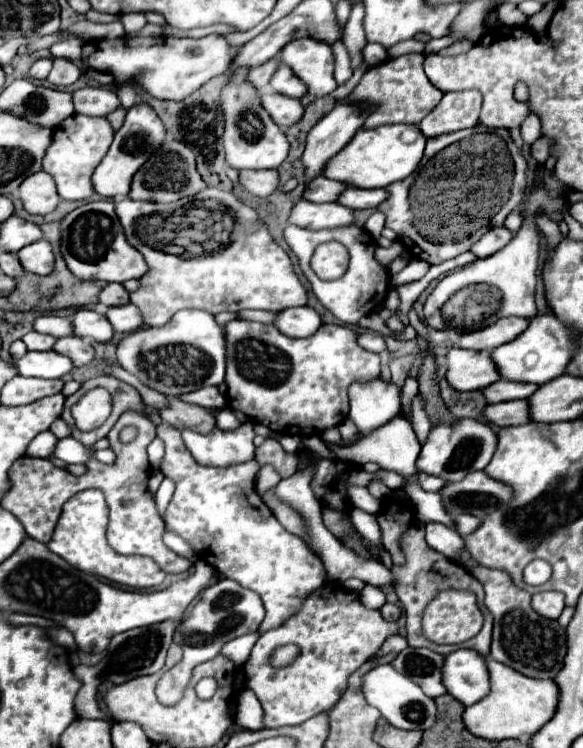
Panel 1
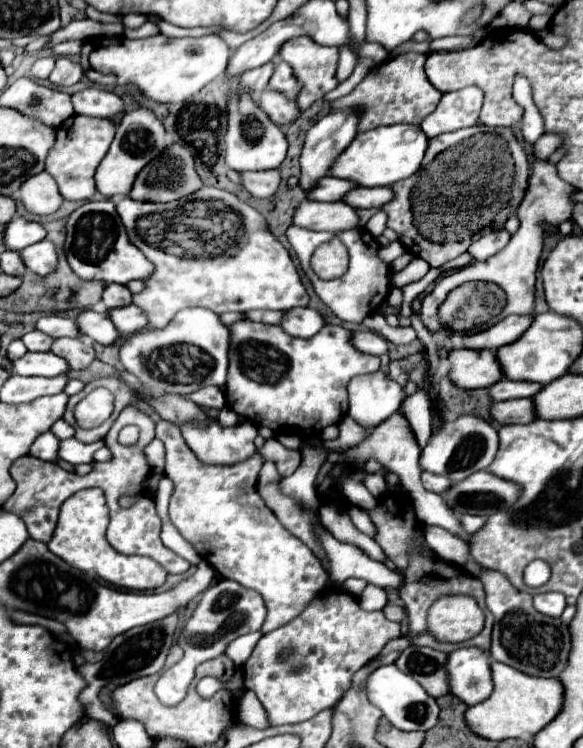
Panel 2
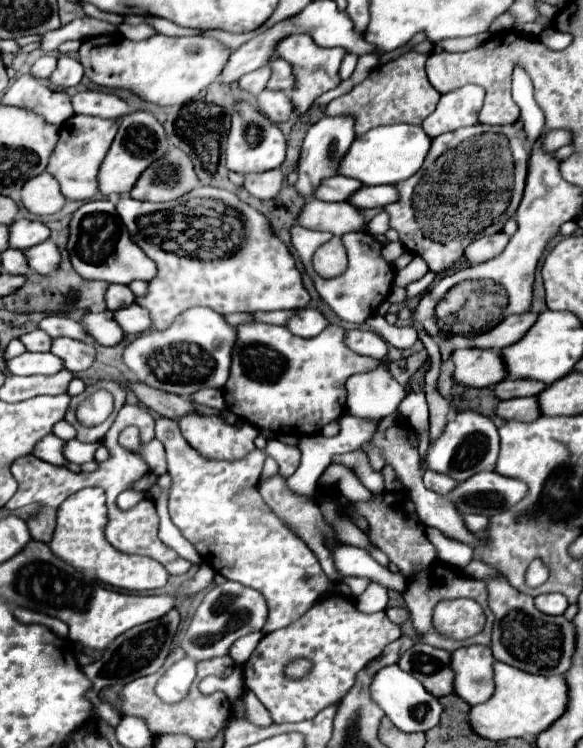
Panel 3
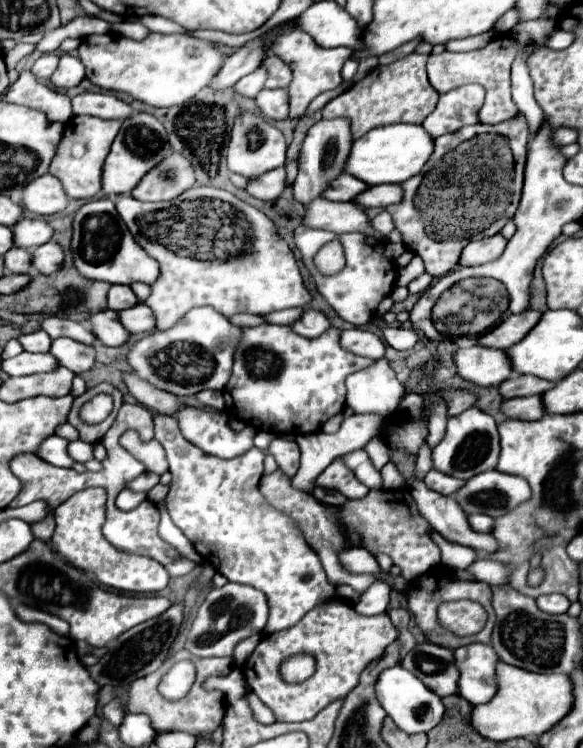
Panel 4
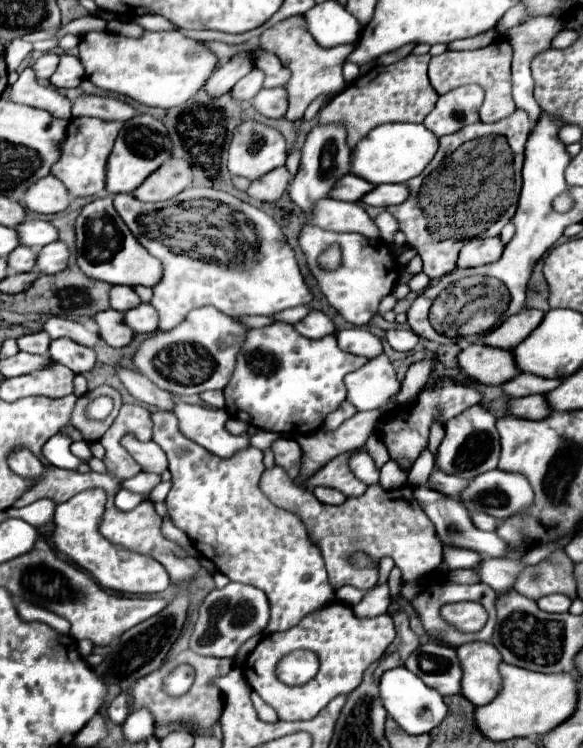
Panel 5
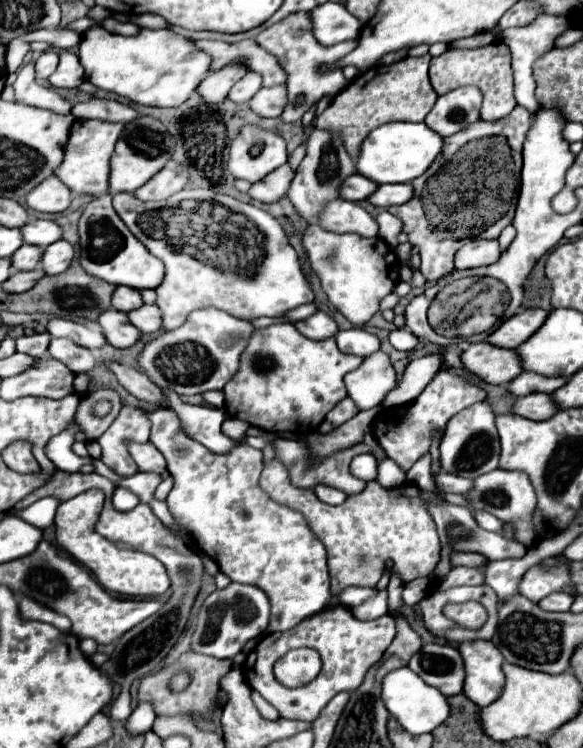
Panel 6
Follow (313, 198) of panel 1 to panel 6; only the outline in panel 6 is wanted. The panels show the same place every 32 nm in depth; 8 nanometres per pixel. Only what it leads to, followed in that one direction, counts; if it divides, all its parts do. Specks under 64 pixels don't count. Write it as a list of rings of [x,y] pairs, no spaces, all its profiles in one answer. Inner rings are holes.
[[[352,174],[350,178],[346,178],[346,180],[340,184],[338,194],[340,194],[342,200],[358,202],[358,200],[368,198],[376,188],[378,188],[376,182],[370,182],[368,178],[362,178],[360,174]]]

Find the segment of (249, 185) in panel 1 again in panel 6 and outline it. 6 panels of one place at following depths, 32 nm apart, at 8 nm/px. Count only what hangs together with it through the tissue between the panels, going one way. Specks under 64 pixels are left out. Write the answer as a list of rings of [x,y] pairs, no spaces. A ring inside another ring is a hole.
[[[284,164],[278,170],[264,176],[262,180],[254,182],[252,188],[248,190],[248,196],[258,202],[266,202],[266,204],[278,202],[282,196],[286,196],[286,190],[288,190],[292,178],[294,178],[294,172],[290,170],[288,164]]]

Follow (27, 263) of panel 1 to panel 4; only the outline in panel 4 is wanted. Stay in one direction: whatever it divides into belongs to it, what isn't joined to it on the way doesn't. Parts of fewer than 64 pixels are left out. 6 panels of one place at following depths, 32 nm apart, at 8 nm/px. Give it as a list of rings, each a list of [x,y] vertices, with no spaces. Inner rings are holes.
[[[46,242],[44,246],[38,246],[32,252],[32,266],[40,272],[40,274],[52,274],[54,270],[58,270],[62,266],[64,260],[64,250],[60,244],[56,242]]]

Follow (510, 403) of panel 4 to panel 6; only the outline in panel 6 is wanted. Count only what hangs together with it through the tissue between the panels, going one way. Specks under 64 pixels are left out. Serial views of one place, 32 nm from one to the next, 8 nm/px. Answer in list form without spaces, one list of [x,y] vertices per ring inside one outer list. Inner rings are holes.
[[[530,394],[524,398],[516,398],[514,402],[514,414],[528,420],[546,420],[556,412],[558,408],[548,394]]]

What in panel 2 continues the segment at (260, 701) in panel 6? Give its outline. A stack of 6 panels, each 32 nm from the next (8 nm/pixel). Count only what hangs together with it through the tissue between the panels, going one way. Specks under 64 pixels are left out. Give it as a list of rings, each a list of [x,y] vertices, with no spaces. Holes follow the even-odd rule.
[[[245,690],[241,695],[237,720],[258,729],[269,726],[266,711],[253,691]]]

